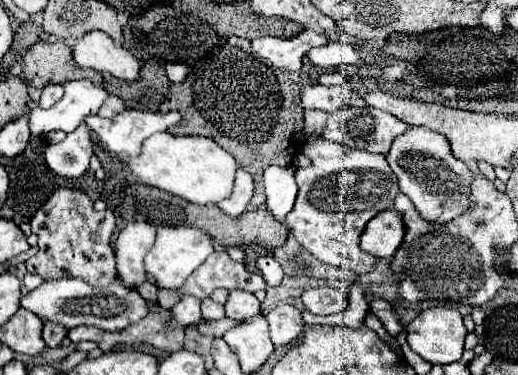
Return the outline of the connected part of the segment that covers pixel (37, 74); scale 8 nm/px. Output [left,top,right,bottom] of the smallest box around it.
[24,41,102,87]

